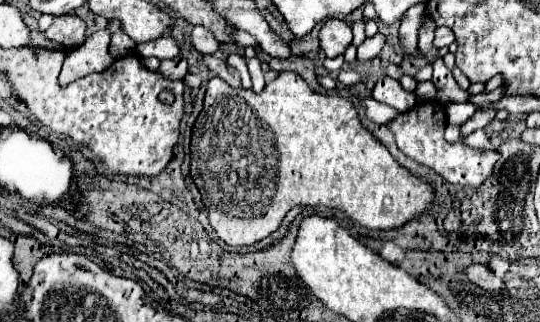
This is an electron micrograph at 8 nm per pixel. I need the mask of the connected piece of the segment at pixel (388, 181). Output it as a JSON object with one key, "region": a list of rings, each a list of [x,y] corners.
{"region":[[[282,71],[278,73],[276,79],[272,79],[270,83],[266,83],[264,91],[258,95],[252,89],[232,89],[226,81],[212,77],[206,85],[206,95],[204,95],[204,107],[200,117],[196,119],[194,127],[192,127],[192,141],[190,141],[190,175],[192,181],[196,183],[198,191],[202,193],[202,201],[204,207],[210,215],[210,225],[214,227],[216,235],[226,241],[228,245],[252,245],[254,241],[268,237],[272,231],[278,229],[280,221],[284,219],[284,215],[294,207],[294,205],[326,205],[326,207],[334,207],[344,211],[346,215],[350,215],[352,221],[358,221],[360,225],[368,227],[368,229],[394,229],[404,225],[406,221],[410,221],[412,217],[420,215],[424,209],[430,207],[434,193],[432,187],[428,187],[422,179],[414,177],[412,173],[408,173],[402,165],[398,165],[398,161],[390,155],[390,151],[378,141],[374,139],[360,123],[358,119],[358,111],[354,107],[354,103],[350,103],[344,97],[328,97],[328,95],[320,95],[316,91],[312,91],[308,87],[308,83],[294,71]]]}

